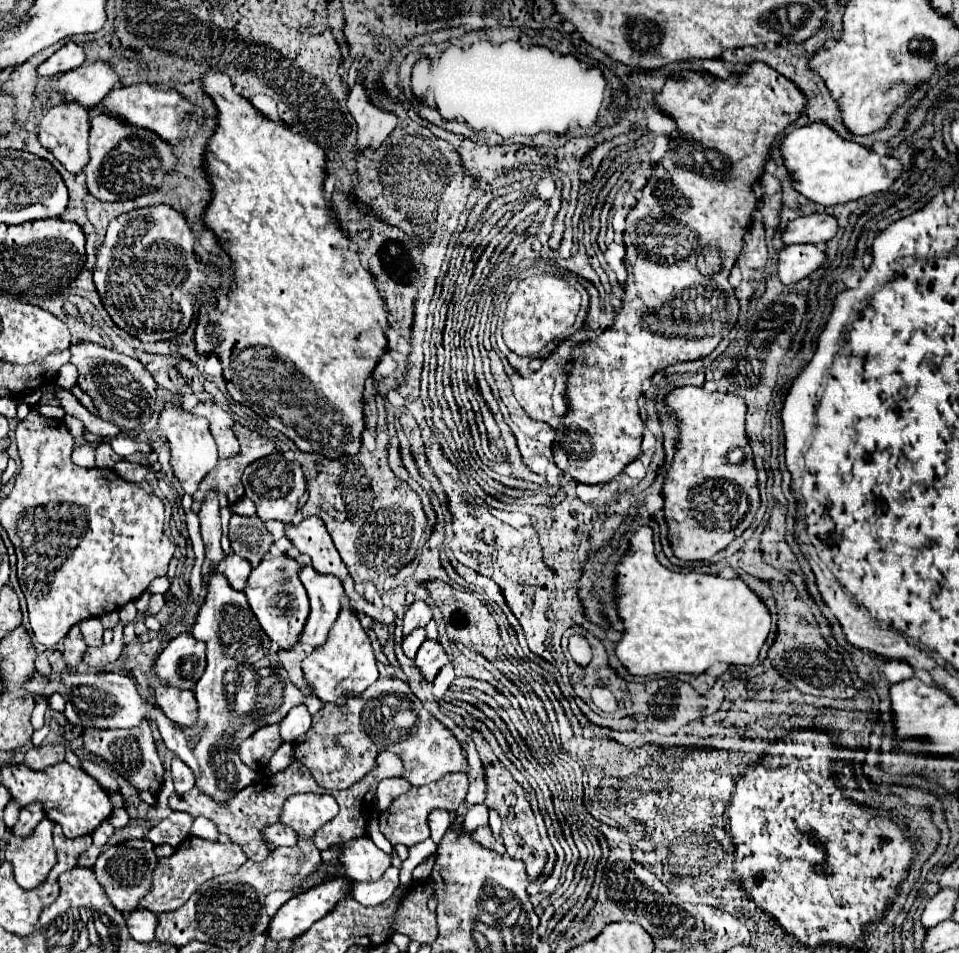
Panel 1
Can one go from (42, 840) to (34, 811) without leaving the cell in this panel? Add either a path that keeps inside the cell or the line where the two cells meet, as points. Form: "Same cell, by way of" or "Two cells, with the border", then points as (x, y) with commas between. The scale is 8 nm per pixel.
Two cells, with the border (11, 830), (17, 836), (30, 836), (37, 827), (37, 824), (46, 817)

